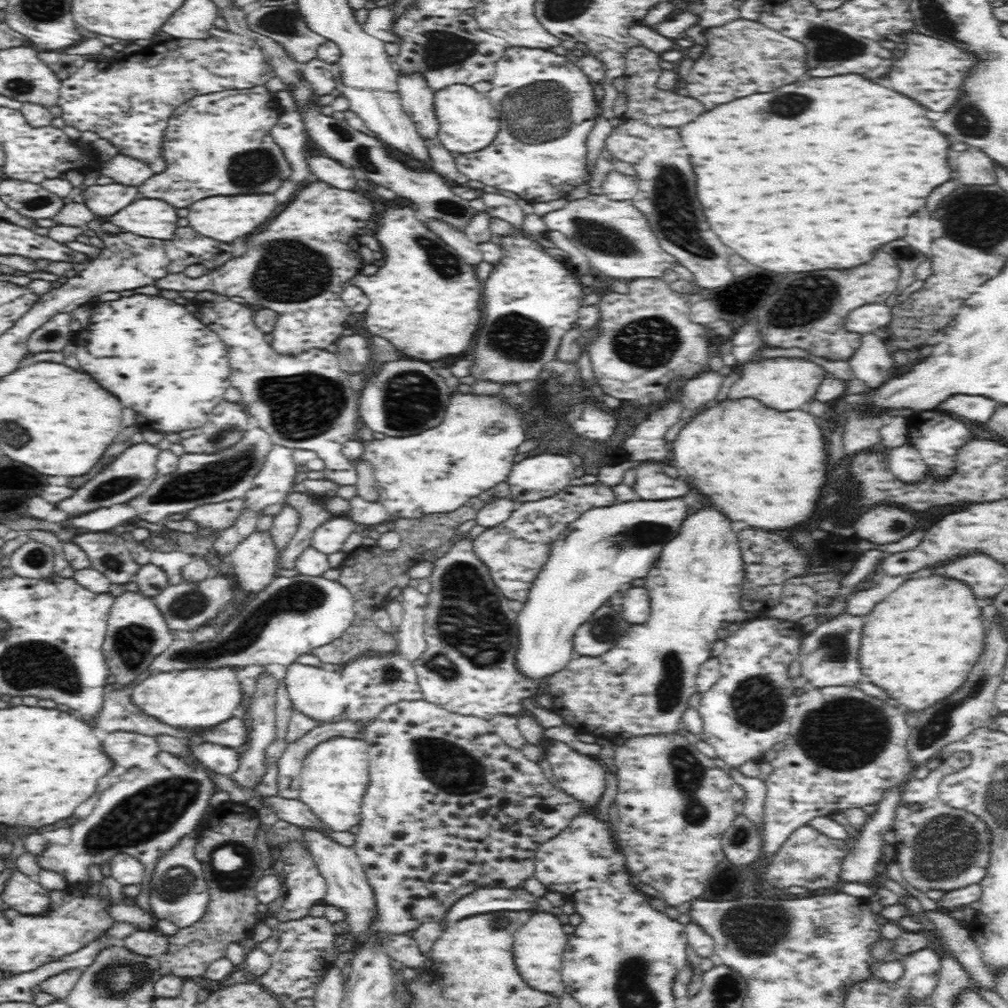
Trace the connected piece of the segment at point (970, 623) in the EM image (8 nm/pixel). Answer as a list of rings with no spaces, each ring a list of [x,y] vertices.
[[[934,576],[934,578],[922,578],[922,580],[920,580],[920,578],[918,578],[918,580],[906,580],[906,582],[904,582],[902,586],[898,586],[892,594],[888,594],[880,604],[876,604],[870,614],[861,616],[864,620],[864,625],[862,625],[859,640],[859,668],[861,668],[864,678],[868,680],[870,684],[884,690],[887,701],[900,707],[900,709],[904,711],[904,714],[910,712],[910,714],[917,715],[922,711],[926,711],[926,708],[930,708],[932,704],[945,700],[954,694],[954,692],[966,682],[966,678],[968,678],[972,666],[976,664],[978,656],[982,654],[982,648],[984,648],[982,614],[980,614],[978,602],[976,602],[974,596],[970,596],[970,594],[970,590],[968,590],[964,584],[958,584],[958,582],[954,582],[954,580],[942,580],[942,578],[938,578],[938,576]]]

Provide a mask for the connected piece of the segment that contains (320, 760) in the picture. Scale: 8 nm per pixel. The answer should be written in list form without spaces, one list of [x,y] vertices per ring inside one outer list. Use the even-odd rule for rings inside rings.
[[[330,738],[326,742],[318,743],[318,746],[311,750],[302,763],[299,772],[299,801],[322,823],[333,832],[349,832],[351,828],[359,824],[361,813],[361,800],[367,790],[367,744],[359,738]]]

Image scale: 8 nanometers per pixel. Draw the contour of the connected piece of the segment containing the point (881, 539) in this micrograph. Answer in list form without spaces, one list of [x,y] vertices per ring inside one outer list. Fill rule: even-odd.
[[[886,502],[874,504],[870,510],[860,513],[854,522],[851,531],[858,539],[878,545],[899,541],[914,530],[914,518],[895,504]]]

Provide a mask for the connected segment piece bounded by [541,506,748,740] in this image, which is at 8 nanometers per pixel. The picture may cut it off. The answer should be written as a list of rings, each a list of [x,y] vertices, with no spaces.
[[[702,506],[698,508],[696,512],[688,514],[686,518],[682,519],[680,524],[680,530],[678,536],[672,538],[670,542],[666,542],[660,550],[660,556],[658,560],[654,562],[654,566],[649,568],[646,578],[644,580],[643,588],[647,591],[647,598],[649,598],[649,617],[644,624],[636,624],[636,626],[630,626],[626,630],[626,634],[620,635],[620,640],[614,643],[614,646],[608,651],[602,654],[602,656],[574,656],[570,662],[566,665],[566,668],[551,674],[544,678],[542,683],[542,691],[550,696],[551,706],[553,712],[564,716],[567,724],[576,728],[582,728],[582,730],[588,730],[588,733],[598,732],[593,734],[594,737],[600,738],[600,736],[620,736],[619,740],[623,740],[626,736],[645,735],[646,733],[669,733],[681,730],[681,718],[686,709],[688,709],[688,696],[692,696],[696,692],[696,686],[694,684],[672,684],[672,682],[684,682],[690,678],[690,682],[694,680],[700,668],[701,664],[704,664],[706,660],[712,658],[712,646],[714,642],[718,640],[718,636],[722,636],[718,630],[724,626],[724,624],[736,624],[736,622],[744,623],[744,620],[748,621],[748,611],[742,608],[741,592],[745,578],[744,561],[742,558],[742,551],[740,548],[740,542],[738,542],[738,534],[732,530],[732,522],[718,510],[714,510],[712,506]]]

